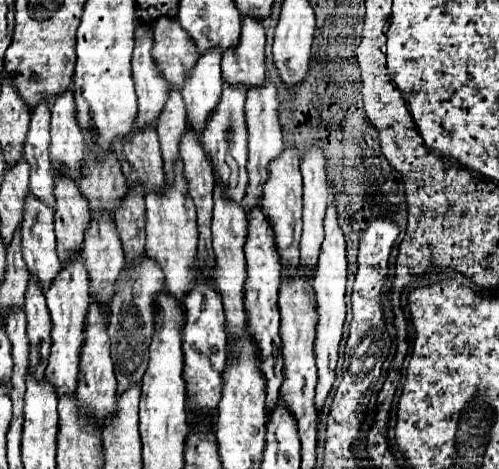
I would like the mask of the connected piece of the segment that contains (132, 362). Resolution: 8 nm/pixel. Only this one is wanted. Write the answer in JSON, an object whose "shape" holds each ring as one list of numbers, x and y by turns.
{"shape":[[149,257,137,259,135,267,125,267,121,273,121,281,117,283,109,319,109,341,113,349,117,395,129,389,129,385,141,385,143,381,145,365,149,363,149,341,153,339,153,325,157,311,153,309,153,297,157,297,161,289,163,289,163,273,159,265]]}

